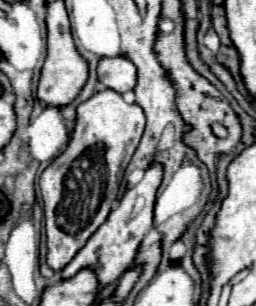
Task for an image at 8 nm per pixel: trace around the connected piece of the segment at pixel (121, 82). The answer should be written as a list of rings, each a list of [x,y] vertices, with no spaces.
[[[124,55],[100,59],[98,81],[108,89],[116,89],[118,93],[132,91],[136,85],[136,67]]]

